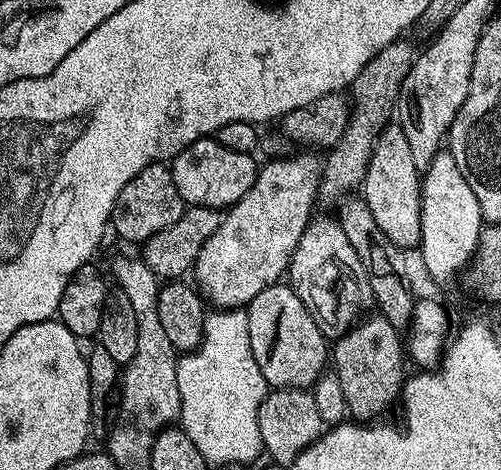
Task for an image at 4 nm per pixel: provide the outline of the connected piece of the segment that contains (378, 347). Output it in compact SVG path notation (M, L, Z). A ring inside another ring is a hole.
M372 314L352 325L345 336L339 337L330 348L330 364L338 382L342 382L342 395L346 397L348 416L356 422L372 422L380 416L392 403L399 401L406 379L406 348L402 343L401 333L385 316Z

